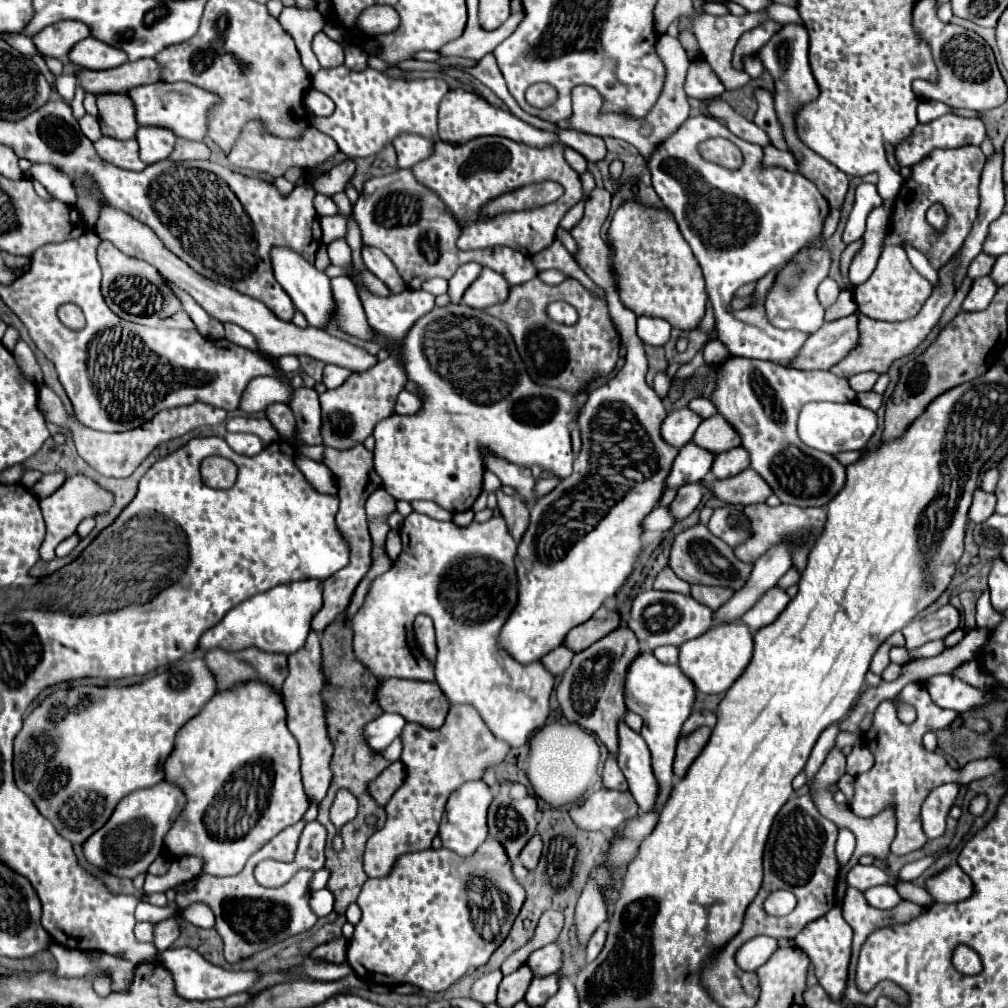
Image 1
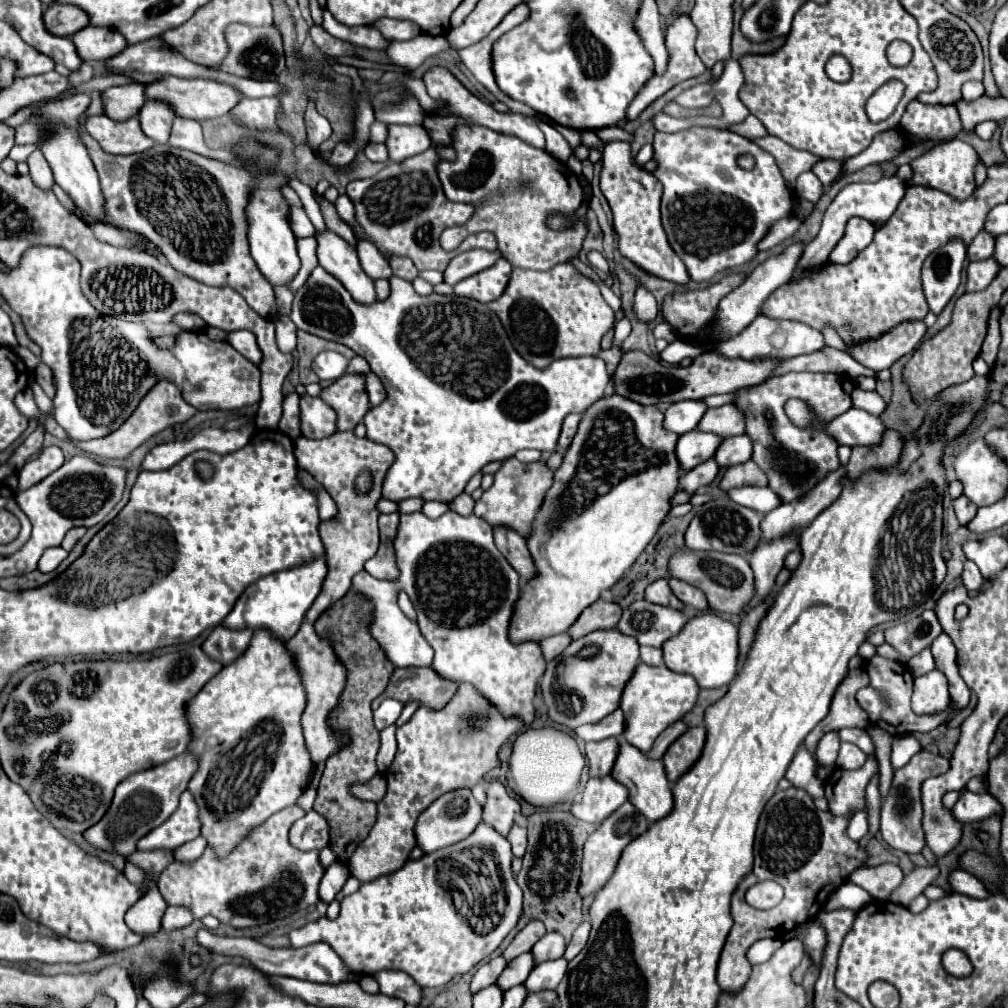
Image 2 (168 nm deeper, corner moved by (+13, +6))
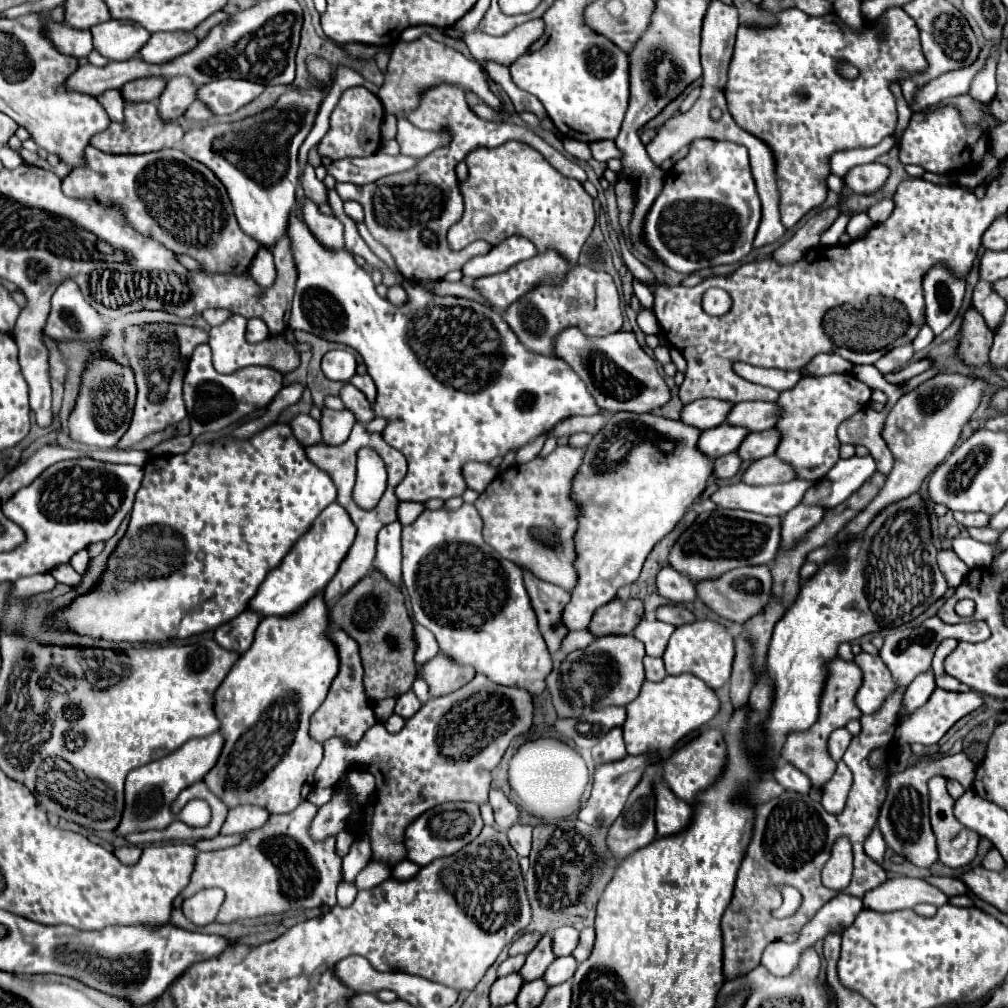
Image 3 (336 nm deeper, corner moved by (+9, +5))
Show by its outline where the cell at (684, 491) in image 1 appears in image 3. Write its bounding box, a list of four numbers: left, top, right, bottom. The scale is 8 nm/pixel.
[714,453,742,479]

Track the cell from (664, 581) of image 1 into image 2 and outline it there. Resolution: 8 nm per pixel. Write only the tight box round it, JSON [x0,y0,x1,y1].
[644,578,684,608]

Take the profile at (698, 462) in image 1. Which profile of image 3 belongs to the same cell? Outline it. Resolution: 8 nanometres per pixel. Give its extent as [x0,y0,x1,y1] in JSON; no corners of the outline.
[698,425,748,457]

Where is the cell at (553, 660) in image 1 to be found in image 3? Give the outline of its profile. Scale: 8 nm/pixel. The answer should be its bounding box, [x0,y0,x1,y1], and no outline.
[562,631,596,653]

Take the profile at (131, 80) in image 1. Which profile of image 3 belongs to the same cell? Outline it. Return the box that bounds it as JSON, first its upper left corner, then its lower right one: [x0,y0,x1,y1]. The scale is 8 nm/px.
[138,31,198,63]

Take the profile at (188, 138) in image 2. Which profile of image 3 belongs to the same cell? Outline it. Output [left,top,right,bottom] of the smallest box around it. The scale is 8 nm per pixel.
[184,99,214,121]

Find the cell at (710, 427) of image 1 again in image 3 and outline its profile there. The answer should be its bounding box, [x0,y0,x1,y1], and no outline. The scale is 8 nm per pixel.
[728,401,780,431]

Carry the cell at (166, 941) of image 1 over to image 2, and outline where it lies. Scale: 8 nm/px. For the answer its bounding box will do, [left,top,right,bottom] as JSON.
[162,906,192,930]

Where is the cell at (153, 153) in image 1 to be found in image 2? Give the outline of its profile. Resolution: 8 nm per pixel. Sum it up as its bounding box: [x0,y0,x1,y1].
[138,102,174,144]

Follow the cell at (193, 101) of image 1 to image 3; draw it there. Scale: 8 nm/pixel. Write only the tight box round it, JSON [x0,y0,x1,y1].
[198,79,264,115]

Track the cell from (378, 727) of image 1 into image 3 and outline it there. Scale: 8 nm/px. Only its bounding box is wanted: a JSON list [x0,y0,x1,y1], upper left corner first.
[394,691,422,719]

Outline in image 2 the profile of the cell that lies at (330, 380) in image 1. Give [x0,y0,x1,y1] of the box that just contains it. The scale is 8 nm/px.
[312,352,346,382]

